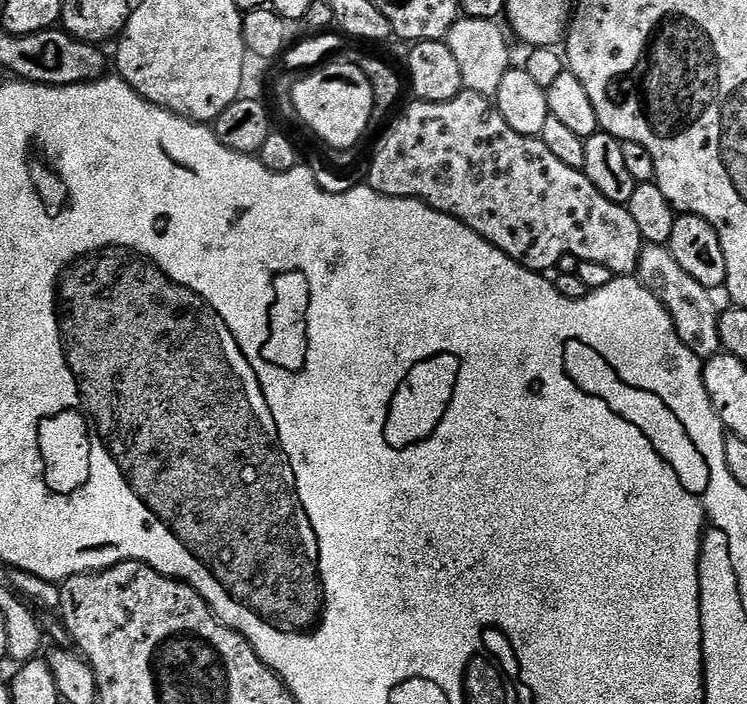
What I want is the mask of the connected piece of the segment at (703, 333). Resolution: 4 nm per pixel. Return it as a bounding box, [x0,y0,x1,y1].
[635,244,721,361]

